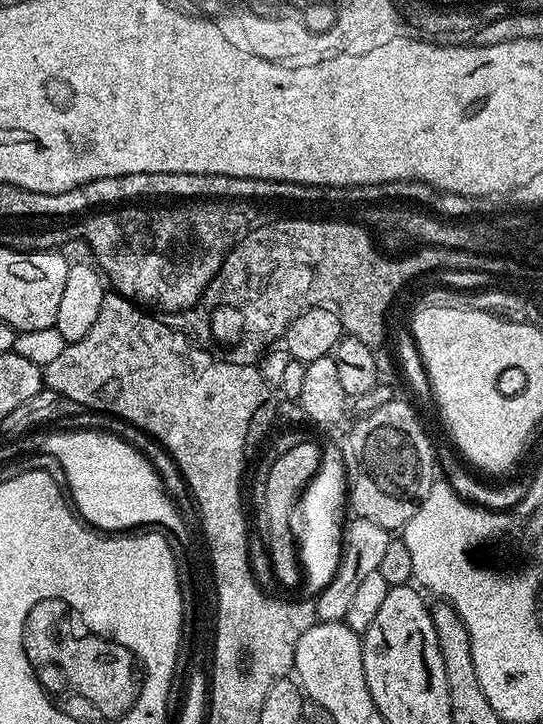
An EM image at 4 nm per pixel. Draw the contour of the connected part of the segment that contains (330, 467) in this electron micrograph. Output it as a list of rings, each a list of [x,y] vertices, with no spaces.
[[[324,444],[318,474],[308,483],[298,505],[298,547],[302,584],[318,594],[334,578],[340,562],[334,562],[334,548],[328,548],[328,500],[334,498],[334,468],[344,468],[344,454],[339,447]]]

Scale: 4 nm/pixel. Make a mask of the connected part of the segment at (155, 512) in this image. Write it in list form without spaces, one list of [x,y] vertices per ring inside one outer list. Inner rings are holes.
[[[70,431],[70,438],[60,438],[58,458],[62,458],[66,488],[75,511],[95,531],[106,536],[134,536],[134,522],[158,520],[182,536],[179,520],[160,496],[156,482],[159,474],[147,457],[124,440],[104,431]]]

